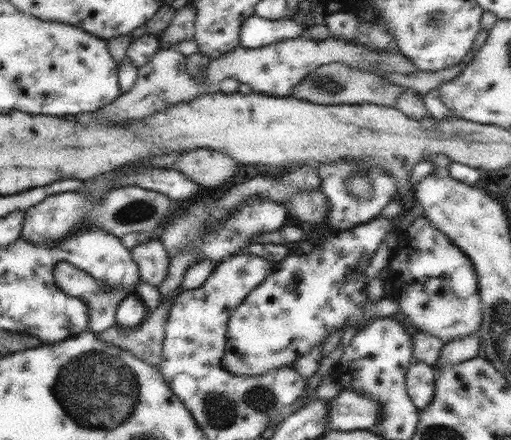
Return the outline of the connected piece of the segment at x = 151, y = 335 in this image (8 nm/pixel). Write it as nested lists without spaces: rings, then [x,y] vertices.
[[[182,285],[170,293],[170,297],[162,297],[156,311],[146,313],[142,323],[138,327],[110,327],[102,333],[98,333],[104,341],[110,341],[112,345],[118,345],[122,349],[132,351],[136,357],[148,361],[150,365],[160,365],[162,357],[162,341],[164,341],[164,327],[166,319],[170,315],[170,307],[174,305],[174,299],[184,293]]]

